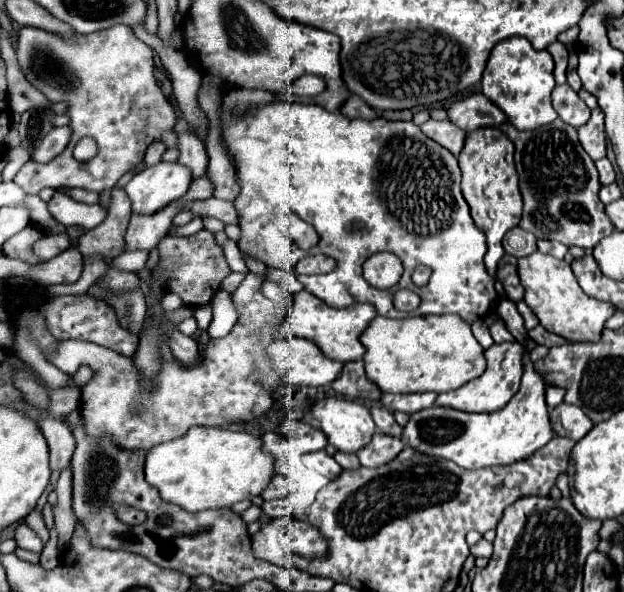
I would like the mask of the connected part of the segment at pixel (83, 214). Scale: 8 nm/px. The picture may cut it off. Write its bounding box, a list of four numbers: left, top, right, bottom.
[49,190,107,230]

